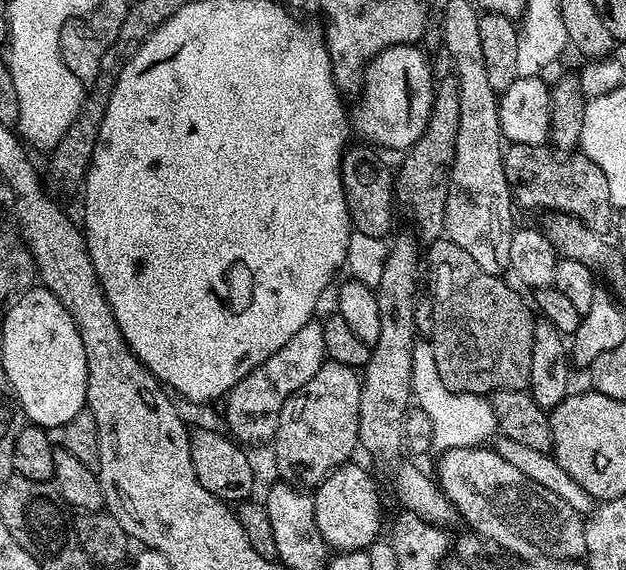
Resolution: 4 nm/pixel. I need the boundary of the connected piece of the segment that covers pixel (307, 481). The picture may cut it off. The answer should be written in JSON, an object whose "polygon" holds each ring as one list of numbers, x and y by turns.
{"polygon":[[325,361,321,365,321,369,317,369,316,375,306,383,301,385,301,389,297,389,297,393,293,393,285,401,285,405,281,405,281,417,277,421,277,429,275,430,275,438,273,446,275,446,275,467,279,470,278,477,284,484,292,484,299,489,314,489,319,486,320,481,326,477,333,469,337,469,342,463,352,462,351,455,360,446,359,441,359,402,361,401,361,375,356,368,346,367,340,363]]}

